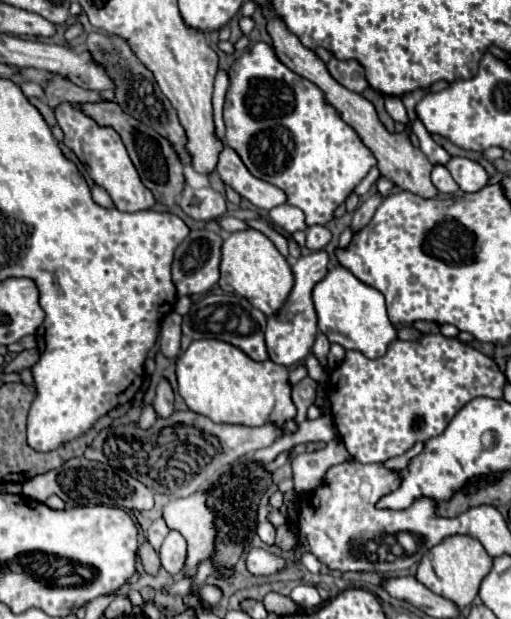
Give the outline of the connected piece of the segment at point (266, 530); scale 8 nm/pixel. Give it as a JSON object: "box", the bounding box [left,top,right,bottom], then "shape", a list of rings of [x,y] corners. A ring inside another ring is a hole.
{"box":[256,522,276,546],"shape":[[[260,522],[260,524],[258,524],[258,528],[256,528],[256,532],[258,532],[258,536],[262,538],[262,542],[264,542],[264,544],[268,544],[268,546],[272,546],[272,544],[274,544],[276,528],[274,528],[270,522]]]}

